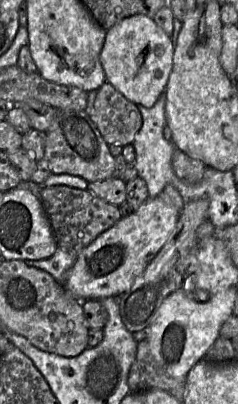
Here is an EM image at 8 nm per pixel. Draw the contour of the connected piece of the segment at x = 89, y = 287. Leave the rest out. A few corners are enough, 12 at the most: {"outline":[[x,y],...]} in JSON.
{"outline":[[148,198],[77,255],[64,287],[81,301],[127,292],[180,210]]}

